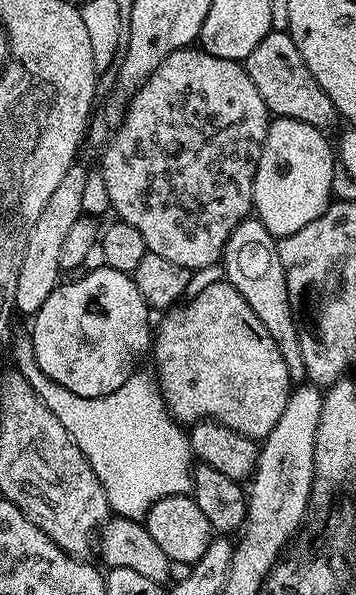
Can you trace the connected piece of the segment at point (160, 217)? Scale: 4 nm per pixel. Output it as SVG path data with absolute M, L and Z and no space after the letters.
M190 45L182 51L176 51L166 57L151 73L151 77L135 92L122 119L120 127L113 132L101 157L101 179L105 182L105 195L113 206L118 220L127 225L135 225L143 236L145 250L148 254L167 257L167 261L175 261L175 265L183 265L190 273L197 273L204 267L213 267L222 262L225 246L231 233L245 219L250 218L253 211L253 186L255 173L259 165L261 150L267 137L267 129L271 122L271 112L265 98L255 89L255 81L245 72L244 66L235 60L221 60L211 53Z

